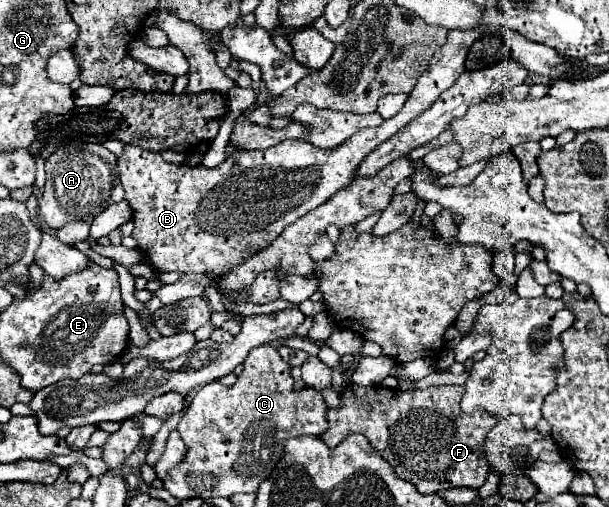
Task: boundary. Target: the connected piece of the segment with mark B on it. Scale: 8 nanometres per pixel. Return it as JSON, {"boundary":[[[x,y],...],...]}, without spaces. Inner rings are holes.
{"boundary":[[[448,31],[446,45],[438,53],[434,53],[434,57],[430,59],[426,73],[422,73],[422,77],[418,79],[402,111],[398,111],[390,119],[384,119],[380,127],[368,127],[368,129],[356,131],[348,141],[344,141],[342,145],[334,149],[318,149],[310,145],[308,141],[290,139],[290,141],[282,141],[268,149],[236,151],[218,167],[206,169],[204,165],[170,165],[168,161],[160,157],[160,153],[152,153],[140,147],[126,145],[126,151],[120,157],[118,167],[120,167],[120,181],[126,191],[126,203],[132,209],[132,223],[134,223],[132,237],[140,245],[146,259],[160,273],[170,273],[170,271],[210,273],[214,287],[220,289],[220,281],[234,267],[254,257],[254,253],[268,249],[274,243],[274,239],[290,223],[294,223],[308,211],[316,209],[318,205],[326,203],[340,189],[346,189],[354,181],[354,173],[358,171],[360,163],[368,157],[368,153],[372,153],[378,145],[382,145],[386,139],[398,133],[406,123],[422,115],[438,99],[442,91],[450,89],[454,81],[464,73],[466,53],[478,37],[480,37],[478,31],[476,33],[474,31]]]}

